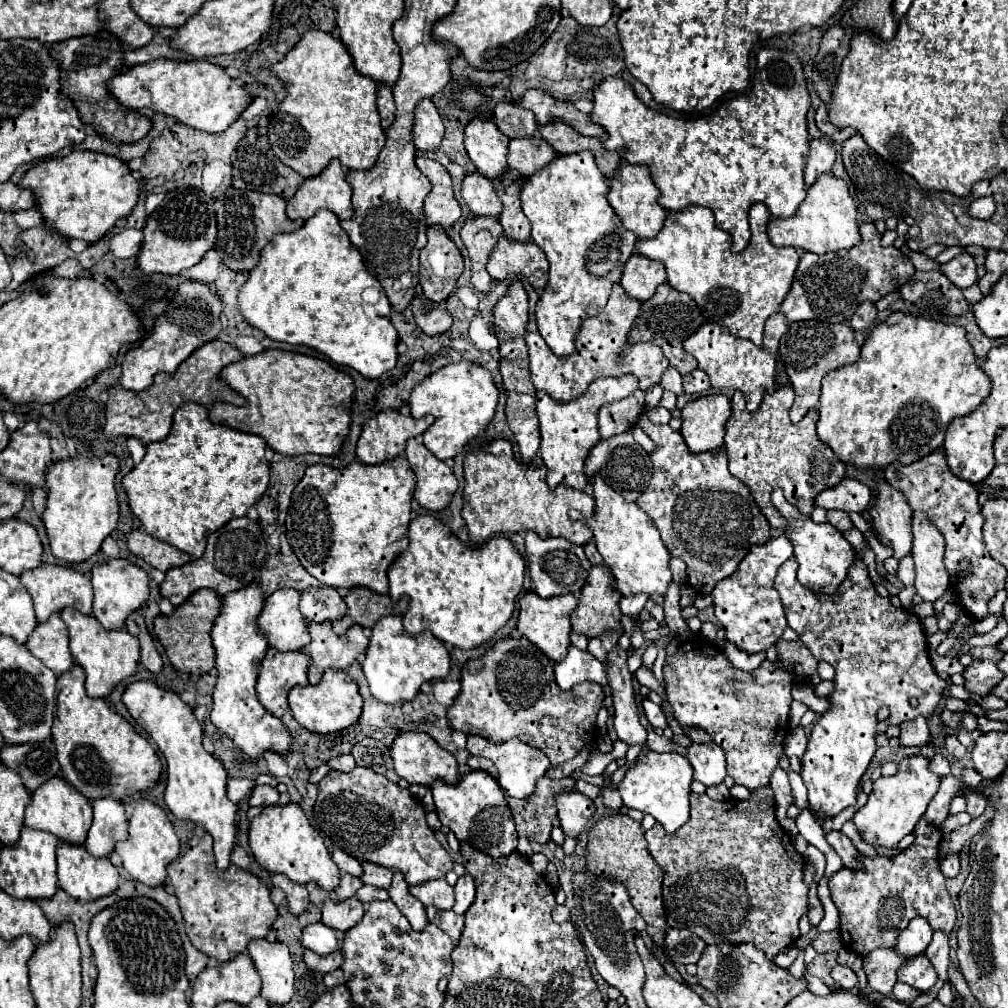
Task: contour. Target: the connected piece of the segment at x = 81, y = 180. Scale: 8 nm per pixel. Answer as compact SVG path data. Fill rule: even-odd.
M75 150L65 158L43 160L27 170L19 186L33 190L39 212L57 232L85 242L101 240L117 220L131 214L139 198L139 180L133 178L127 162L91 150Z

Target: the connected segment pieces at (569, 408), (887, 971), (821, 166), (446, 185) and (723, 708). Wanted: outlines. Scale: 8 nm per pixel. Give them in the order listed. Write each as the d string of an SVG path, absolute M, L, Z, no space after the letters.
M619 376L619 378L599 378L589 384L587 392L579 396L577 400L571 400L567 404L555 402L551 396L545 392L537 392L537 418L541 426L541 458L547 468L547 484L549 488L559 486L561 482L585 490L587 478L583 472L585 460L591 452L591 448L601 440L599 428L597 428L597 414L599 408L605 404L611 404L619 398L631 396L635 392L635 386L639 386L639 380L635 376Z
M879 948L863 958L863 970L867 974L867 984L879 994L891 994L897 982L897 970L911 958L899 956L893 948Z
M811 140L809 142L809 160L805 166L805 184L811 186L821 174L833 174L831 168L835 164L835 148L829 140Z
M417 156L419 170L429 178L433 190L425 198L427 224L439 224L445 230L461 218L461 206L453 196L453 182L445 166L427 156Z
M705 640L691 642L693 646L681 644L673 656L667 656L663 674L665 674L665 688L667 688L667 698L673 706L675 718L679 720L681 728L703 728L711 734L713 742L717 742L727 758L729 764L729 776L733 776L735 784L747 786L749 790L753 788L763 788L769 786L771 772L779 766L779 756L785 752L785 736L789 732L789 710L791 710L791 686L793 686L793 676L783 668L779 660L771 662L765 660L761 666L753 672L743 672L735 668L725 652Z

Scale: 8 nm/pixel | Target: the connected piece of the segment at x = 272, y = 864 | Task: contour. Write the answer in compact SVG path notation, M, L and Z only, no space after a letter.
M299 804L265 806L263 812L251 820L249 846L257 864L271 874L285 874L289 880L295 880L303 886L315 882L327 892L333 892L333 888L339 886L339 868L331 860L323 838L309 824Z

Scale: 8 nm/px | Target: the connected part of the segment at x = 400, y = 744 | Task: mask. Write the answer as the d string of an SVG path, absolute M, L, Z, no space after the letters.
M403 732L399 734L393 744L391 744L391 758L395 764L395 772L405 778L409 784L425 784L429 786L433 780L441 778L449 784L455 784L459 774L457 774L457 760L443 748L439 748L439 744L435 744L435 740L431 740L431 736L423 734L423 732Z

